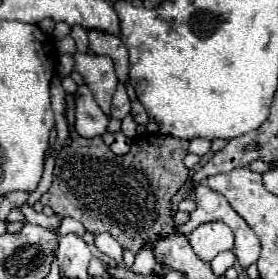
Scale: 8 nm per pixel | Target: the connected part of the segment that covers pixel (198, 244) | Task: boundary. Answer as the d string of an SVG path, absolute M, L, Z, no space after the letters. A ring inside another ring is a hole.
M211 221L199 225L195 231L187 235L193 251L203 259L203 261L213 261L217 253L233 249L233 233L231 229L221 223L221 221Z

